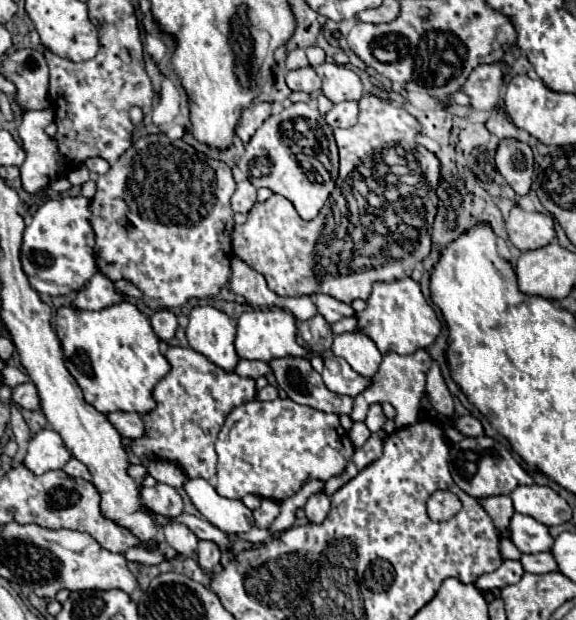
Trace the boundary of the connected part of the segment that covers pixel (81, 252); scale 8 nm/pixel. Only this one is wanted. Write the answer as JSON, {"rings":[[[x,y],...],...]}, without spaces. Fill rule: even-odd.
{"rings":[[[64,197],[46,201],[24,229],[20,259],[24,273],[34,291],[44,295],[66,295],[80,291],[98,271],[94,261],[94,231],[86,213],[90,201],[86,197]]]}

